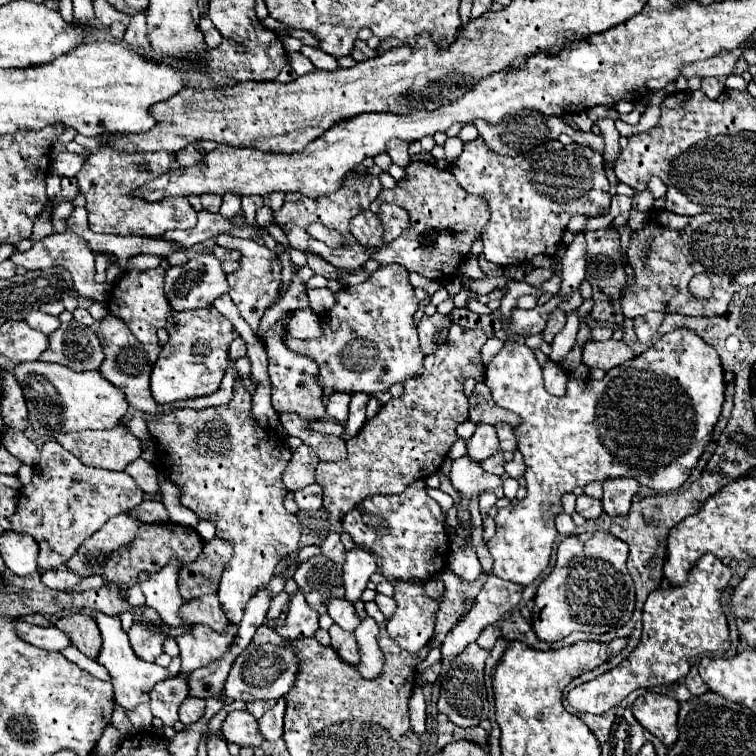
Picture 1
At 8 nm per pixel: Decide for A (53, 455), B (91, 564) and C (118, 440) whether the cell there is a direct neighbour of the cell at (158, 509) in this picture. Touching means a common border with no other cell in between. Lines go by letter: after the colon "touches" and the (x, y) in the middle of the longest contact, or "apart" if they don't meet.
A: touches (135, 506)
B: touches (134, 517)
C: apart

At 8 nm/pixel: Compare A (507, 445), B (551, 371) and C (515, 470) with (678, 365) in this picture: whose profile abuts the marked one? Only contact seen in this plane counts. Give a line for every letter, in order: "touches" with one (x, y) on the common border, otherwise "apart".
A: touches (515, 439)
B: touches (548, 391)
C: touches (523, 461)

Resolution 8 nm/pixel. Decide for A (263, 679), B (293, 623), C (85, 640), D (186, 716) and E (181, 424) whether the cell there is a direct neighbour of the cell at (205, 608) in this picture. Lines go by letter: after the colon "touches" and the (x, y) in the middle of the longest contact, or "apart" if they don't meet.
A: apart
B: apart
C: apart
D: apart
E: touches (221, 608)

